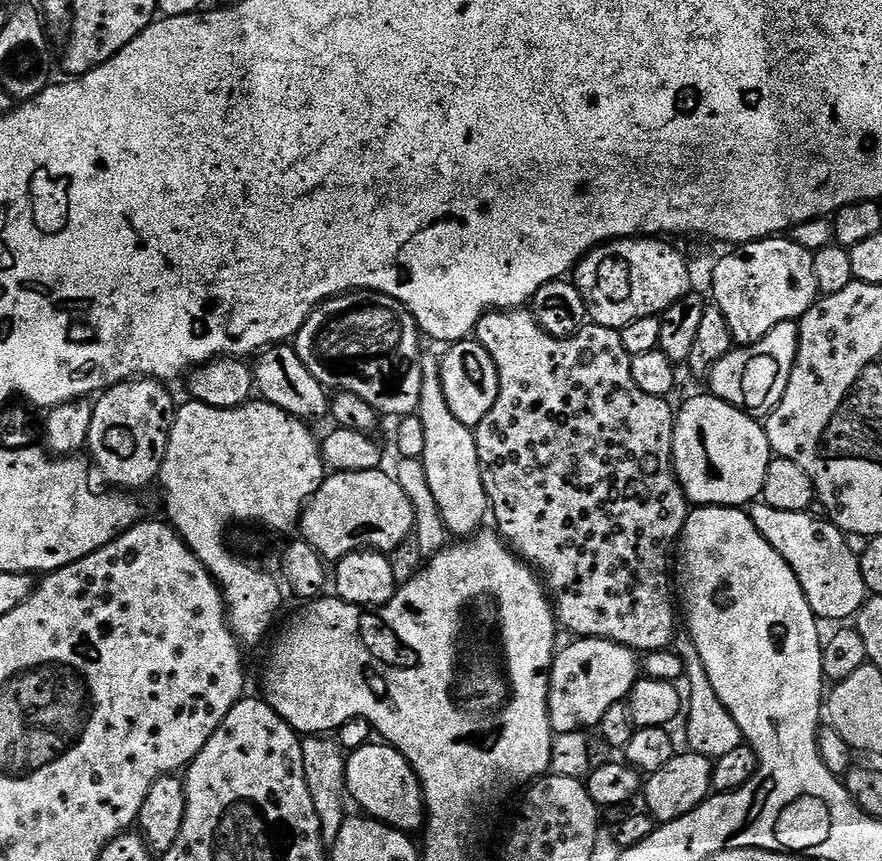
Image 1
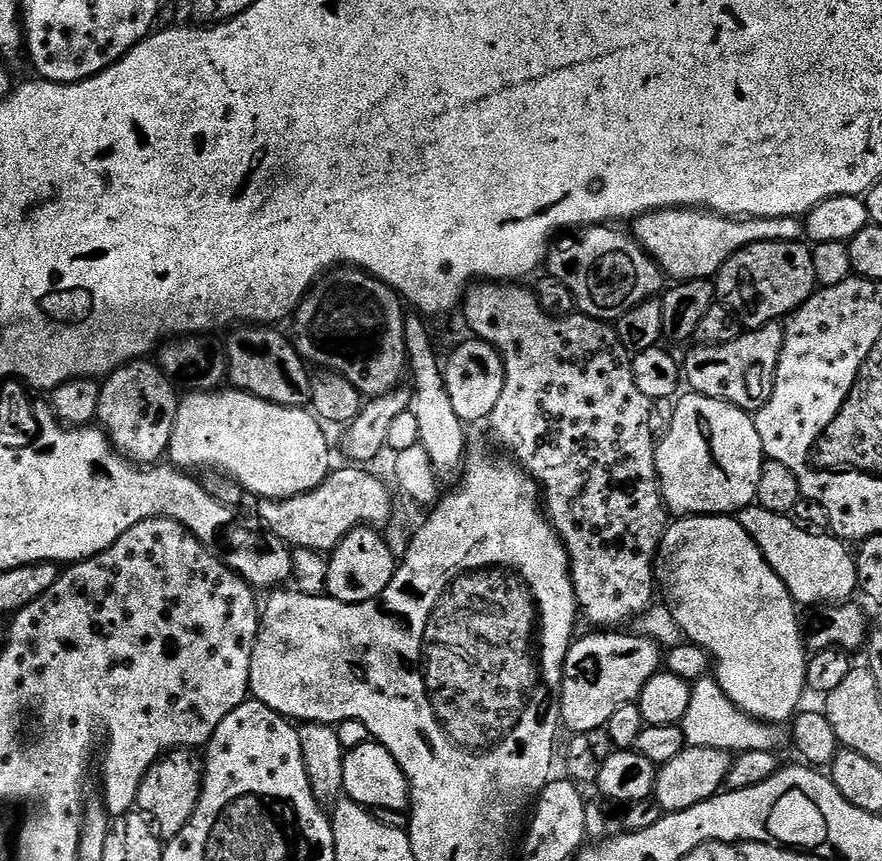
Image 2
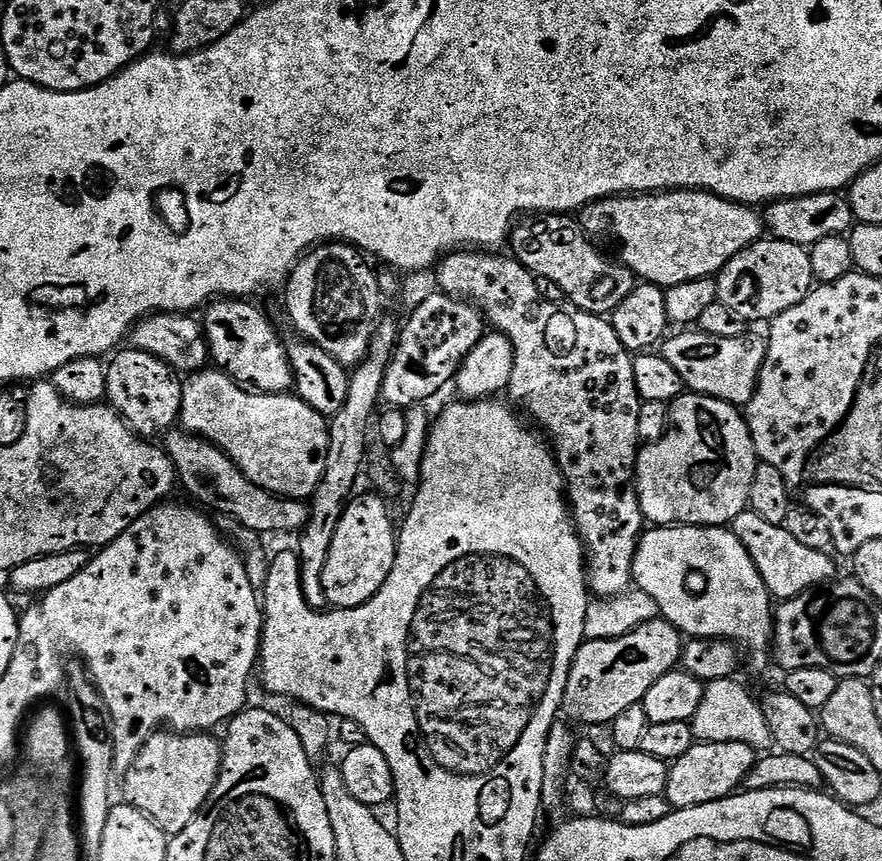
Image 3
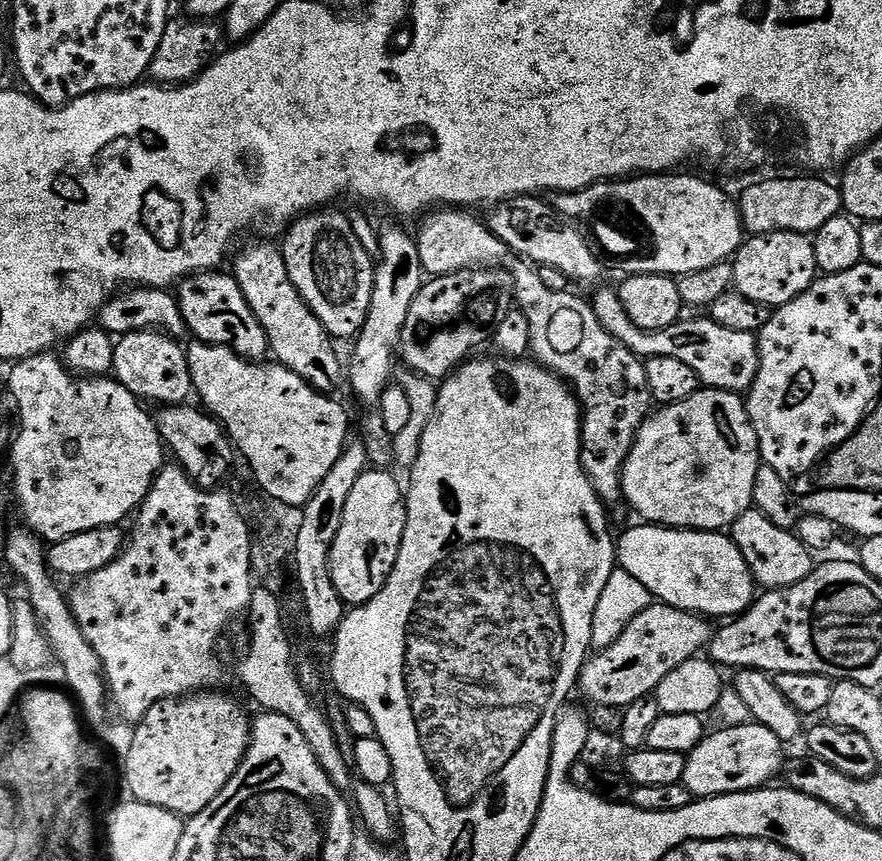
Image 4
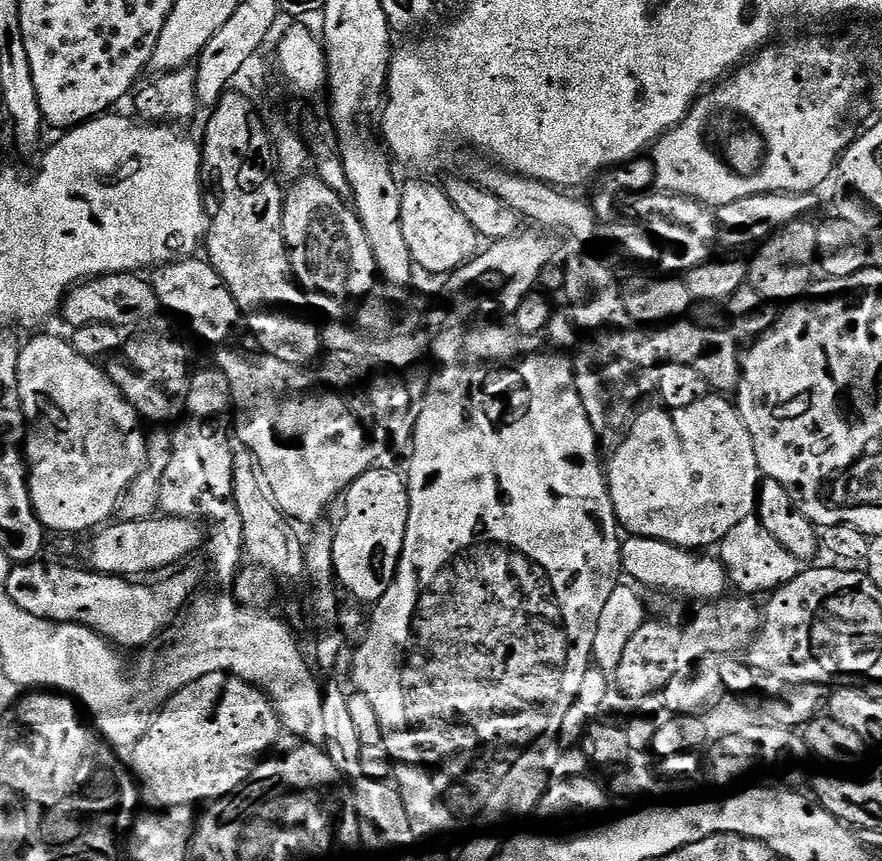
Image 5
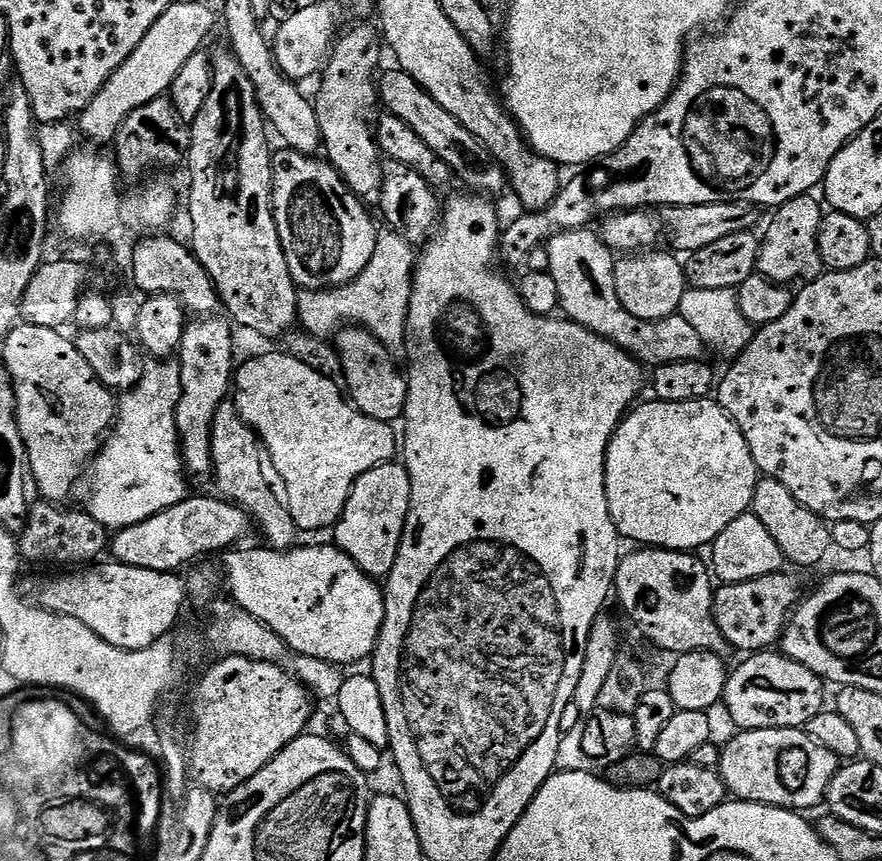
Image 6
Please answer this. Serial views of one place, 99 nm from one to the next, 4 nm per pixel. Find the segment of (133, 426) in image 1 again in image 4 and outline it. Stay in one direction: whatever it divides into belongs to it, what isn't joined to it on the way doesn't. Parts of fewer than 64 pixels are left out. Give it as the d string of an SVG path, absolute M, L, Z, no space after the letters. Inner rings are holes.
M131 332L115 341L112 372L126 390L130 390L141 402L153 400L156 406L183 404L193 395L192 375L188 365L188 353L179 339L162 332Z

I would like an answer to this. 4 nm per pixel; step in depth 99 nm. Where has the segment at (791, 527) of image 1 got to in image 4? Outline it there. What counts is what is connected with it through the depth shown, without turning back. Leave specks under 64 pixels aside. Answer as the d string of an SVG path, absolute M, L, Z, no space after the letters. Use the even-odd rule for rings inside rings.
M755 510L743 512L733 522L730 535L738 550L742 550L742 558L746 558L746 566L752 572L753 581L761 589L789 588L812 573L813 553L800 541L795 531L774 526L774 522L766 518L766 514Z

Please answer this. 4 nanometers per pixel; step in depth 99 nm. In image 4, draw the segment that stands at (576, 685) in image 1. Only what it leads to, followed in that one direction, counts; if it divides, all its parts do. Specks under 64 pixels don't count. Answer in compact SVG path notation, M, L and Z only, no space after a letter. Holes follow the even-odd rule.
M652 602L630 622L626 630L622 631L622 636L612 646L597 651L585 663L578 681L579 691L584 691L585 698L593 700L593 705L621 710L633 704L638 698L653 695L662 678L666 678L666 674L682 666L682 662L699 657L707 649L710 639L708 624L709 621L705 617L698 616L694 612L683 612L663 602Z

